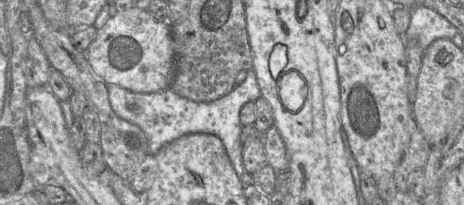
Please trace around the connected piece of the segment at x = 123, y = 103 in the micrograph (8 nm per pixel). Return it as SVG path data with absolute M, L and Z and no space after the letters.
M253 68L247 71L247 76L243 83L236 85L230 93L212 102L191 101L179 96L171 88L153 93L136 93L115 84L108 85L108 97L110 106L116 115L139 126L144 131L148 140L148 154L155 156L164 146L185 134L208 133L221 139L237 176L240 178L245 172L242 163L243 126L240 123L239 112L245 103L255 102L261 97L261 90Z

